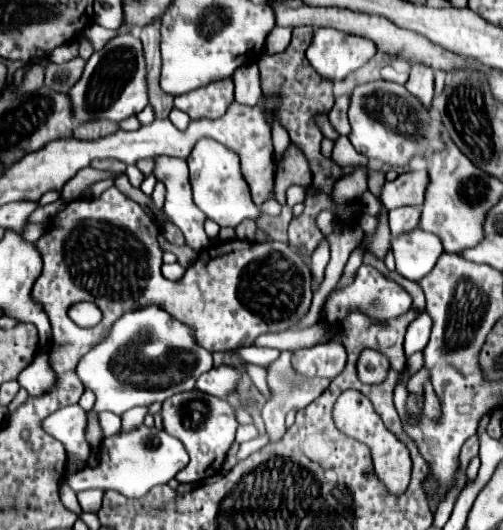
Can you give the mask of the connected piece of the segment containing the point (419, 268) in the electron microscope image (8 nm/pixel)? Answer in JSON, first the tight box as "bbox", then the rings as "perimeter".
{"bbox":[391,227,443,281],"perimeter":[[[417,227],[413,231],[401,233],[391,241],[397,273],[411,281],[425,277],[443,253],[443,245],[437,235]]]}

